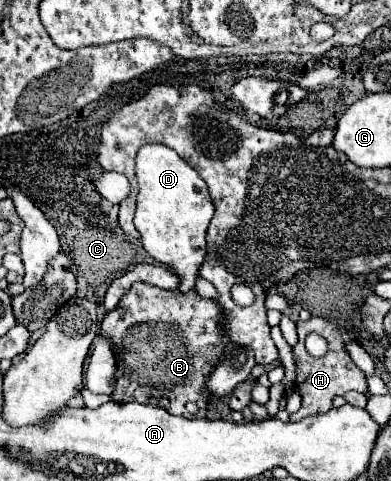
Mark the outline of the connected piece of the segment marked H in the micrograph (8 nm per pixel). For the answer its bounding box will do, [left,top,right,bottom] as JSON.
[290,317,368,421]

